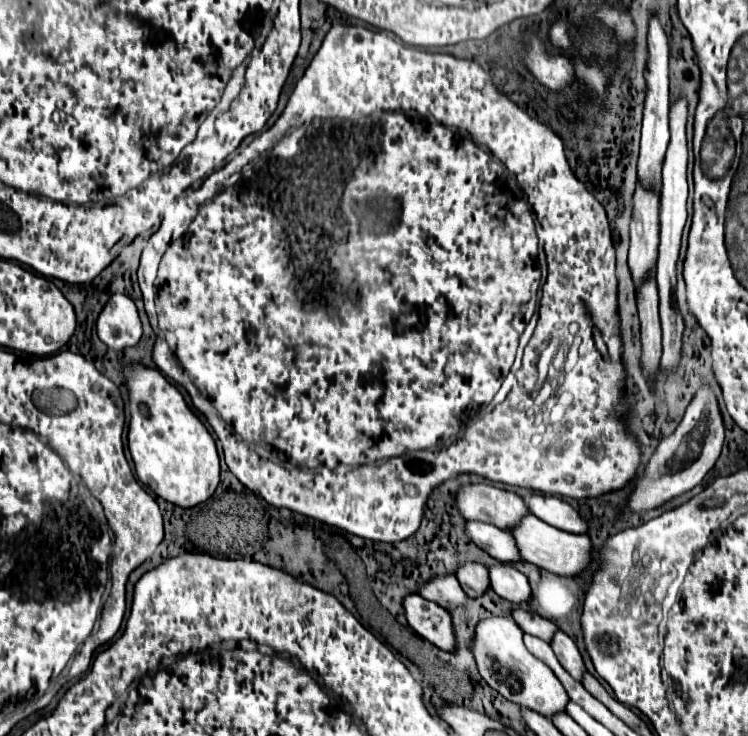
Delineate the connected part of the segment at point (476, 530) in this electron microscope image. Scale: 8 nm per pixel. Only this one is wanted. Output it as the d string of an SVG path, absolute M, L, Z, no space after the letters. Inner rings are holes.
M468 520L464 532L478 548L488 552L496 560L500 560L500 562L518 562L520 560L510 532L500 530L486 522L478 522L478 520Z

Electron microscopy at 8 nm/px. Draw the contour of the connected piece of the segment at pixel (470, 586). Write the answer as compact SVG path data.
M468 562L468 564L458 566L456 578L458 578L462 590L464 590L468 596L480 596L480 592L490 586L488 568L482 566L482 564L470 564L470 562Z

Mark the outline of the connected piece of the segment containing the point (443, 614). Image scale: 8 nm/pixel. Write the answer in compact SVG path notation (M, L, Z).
M410 594L404 600L404 610L406 610L406 620L410 624L410 628L426 638L428 642L432 642L434 646L452 652L454 650L454 634L452 634L452 622L450 622L450 614L430 602L424 600L418 594Z

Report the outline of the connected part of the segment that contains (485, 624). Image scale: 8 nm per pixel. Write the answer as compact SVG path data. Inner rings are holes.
M508 614L486 616L478 620L474 628L472 654L480 676L486 680L490 688L494 688L506 700L522 708L532 708L542 716L552 716L556 712L562 712L568 700L564 686L558 682L554 672L544 662L540 662L526 650L522 636L524 636L522 628Z

